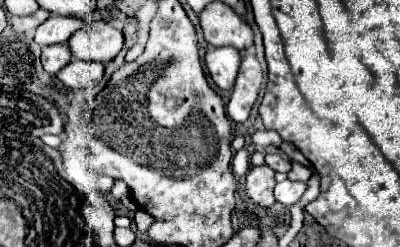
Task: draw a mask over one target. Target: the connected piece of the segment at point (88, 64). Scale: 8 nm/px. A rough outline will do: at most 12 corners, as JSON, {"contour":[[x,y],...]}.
{"contour":[[72,59],[56,77],[90,89],[104,75],[98,61]]}

